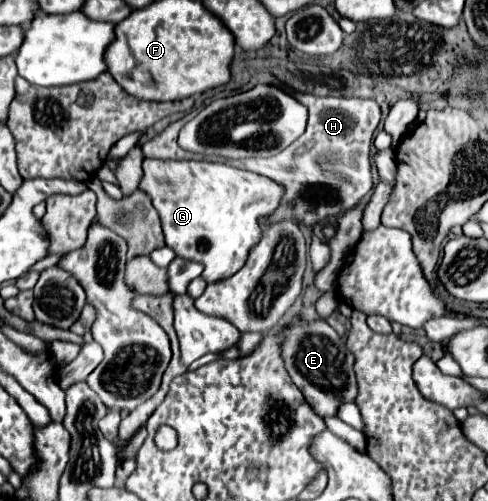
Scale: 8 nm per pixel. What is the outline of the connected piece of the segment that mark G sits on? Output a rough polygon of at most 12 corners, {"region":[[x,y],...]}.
{"region":[[146,158],[166,246],[207,284],[244,266],[282,188],[218,162]]}

